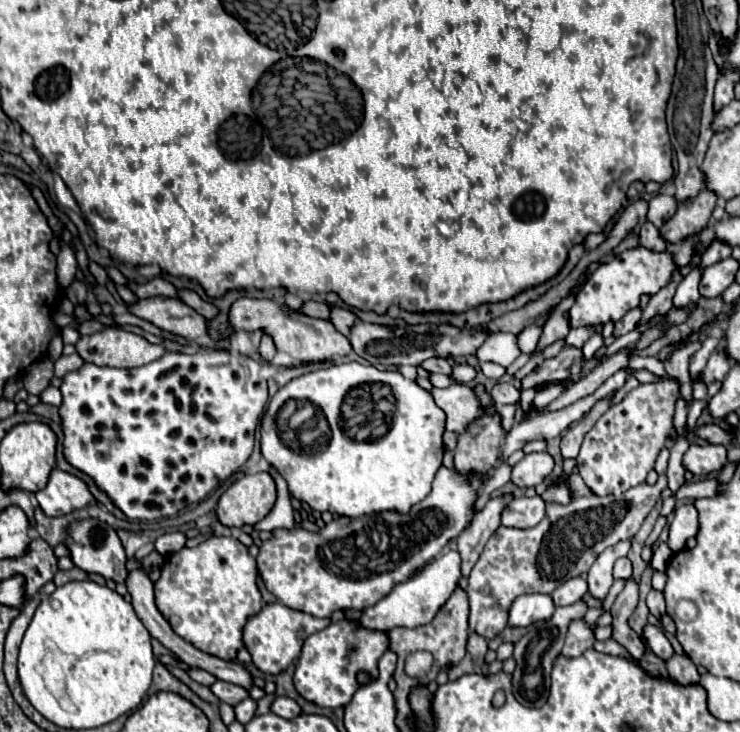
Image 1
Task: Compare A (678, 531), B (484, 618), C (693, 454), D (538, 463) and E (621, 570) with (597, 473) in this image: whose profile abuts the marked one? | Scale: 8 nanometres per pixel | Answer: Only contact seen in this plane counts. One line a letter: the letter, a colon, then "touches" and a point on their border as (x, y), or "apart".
A: apart
B: touches (607, 494)
C: apart
D: apart
E: apart

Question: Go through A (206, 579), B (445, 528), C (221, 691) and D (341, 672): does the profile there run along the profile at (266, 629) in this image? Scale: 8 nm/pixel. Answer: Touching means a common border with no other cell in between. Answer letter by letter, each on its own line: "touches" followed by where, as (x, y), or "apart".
A: touches (246, 623)
B: touches (302, 611)
C: apart
D: touches (307, 637)

